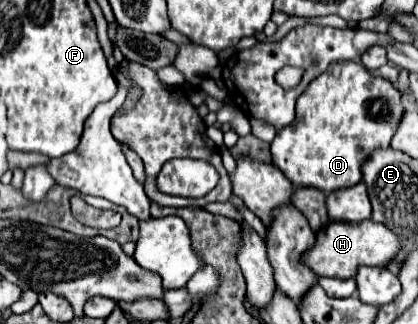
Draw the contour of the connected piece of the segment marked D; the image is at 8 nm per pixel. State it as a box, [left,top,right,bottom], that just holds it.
[271,61,401,193]

